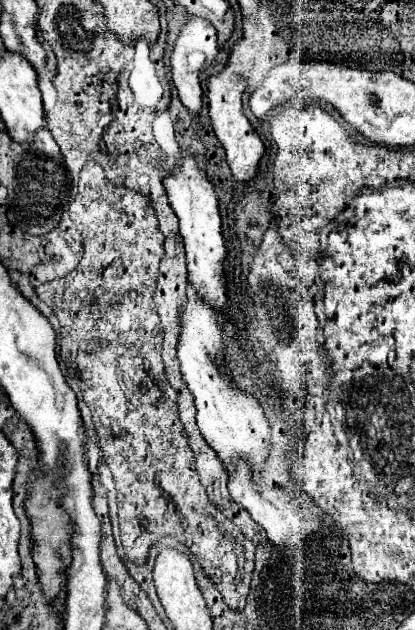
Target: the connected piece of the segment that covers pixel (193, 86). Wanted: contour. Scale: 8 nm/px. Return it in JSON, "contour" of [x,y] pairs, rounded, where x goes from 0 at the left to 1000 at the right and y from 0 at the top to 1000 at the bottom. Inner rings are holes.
{"contour":[[[463,25],[439,44],[434,44],[434,54],[419,67],[419,76],[414,76],[414,86],[410,86],[410,108],[414,108],[414,127],[419,127],[419,137],[429,143],[429,156],[434,162],[458,175],[458,178],[482,178],[487,171],[487,137],[482,137],[482,127],[477,127],[477,117],[482,111],[492,111],[496,105],[506,105],[525,86],[525,67],[520,67],[520,48],[516,41],[482,29],[482,25]]]}

